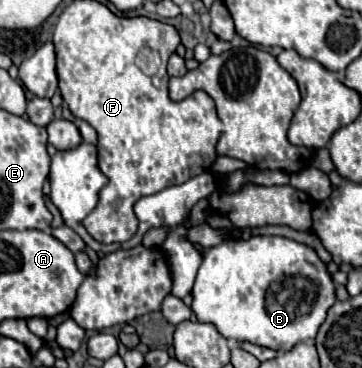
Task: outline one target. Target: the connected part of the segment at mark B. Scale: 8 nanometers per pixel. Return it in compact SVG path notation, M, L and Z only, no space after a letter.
M287 237L227 239L205 251L191 291L191 309L201 323L213 323L227 339L251 341L275 351L293 349L301 341L315 339L327 309L337 301L327 265L313 255L307 245Z

